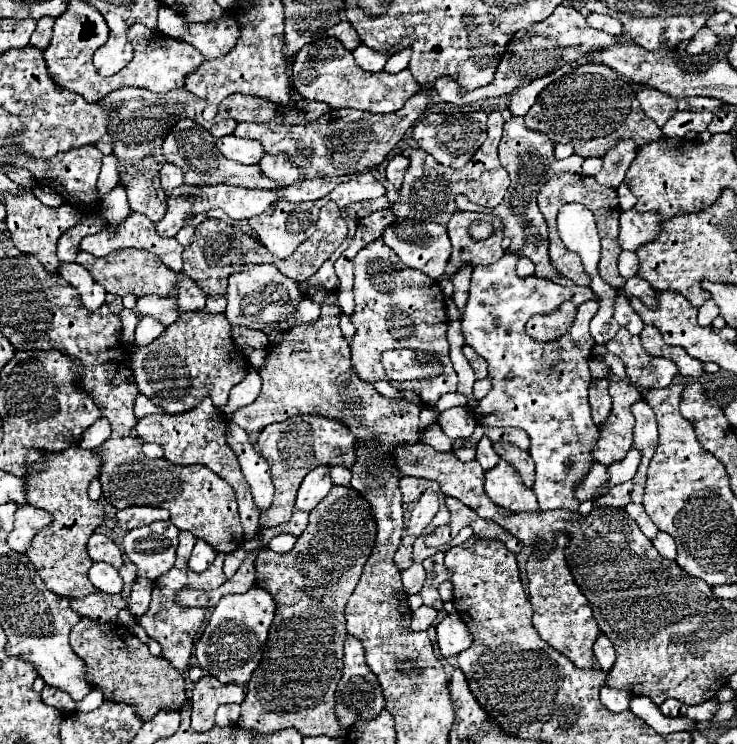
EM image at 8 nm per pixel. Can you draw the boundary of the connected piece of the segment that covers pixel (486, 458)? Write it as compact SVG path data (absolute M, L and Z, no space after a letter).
M486 436L480 440L480 444L478 444L476 452L478 452L476 462L478 462L478 464L484 468L484 470L494 468L494 466L498 464L498 460L500 460L500 456L498 456L498 454L492 450L492 442L490 442Z

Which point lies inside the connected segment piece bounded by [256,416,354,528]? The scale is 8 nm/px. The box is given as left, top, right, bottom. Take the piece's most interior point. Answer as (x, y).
(293, 448)

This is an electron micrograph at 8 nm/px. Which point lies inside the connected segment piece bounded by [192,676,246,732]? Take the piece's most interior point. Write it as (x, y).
(208, 694)

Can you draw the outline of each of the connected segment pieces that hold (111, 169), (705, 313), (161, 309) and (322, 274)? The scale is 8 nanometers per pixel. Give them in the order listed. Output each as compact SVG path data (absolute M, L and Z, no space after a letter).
M110 154L110 156L104 156L102 160L102 172L100 172L100 178L98 178L98 200L104 200L106 192L110 192L112 188L118 186L118 170L116 170L116 156Z
M710 298L710 300L706 300L706 302L698 308L698 324L700 324L700 326L710 326L712 320L714 320L718 314L720 314L720 312L718 312L718 306L716 306L716 302Z
M146 295L137 299L136 311L142 316L154 316L158 320L162 320L162 324L170 326L172 322L176 322L180 318L178 312L178 302L176 296L158 296Z
M334 256L328 260L328 264L326 266L322 266L322 270L318 270L316 272L316 276L314 276L314 280L310 280L310 282L316 282L316 284L322 284L328 292L334 292L336 288L338 288L338 276L336 276L336 272L334 272Z

